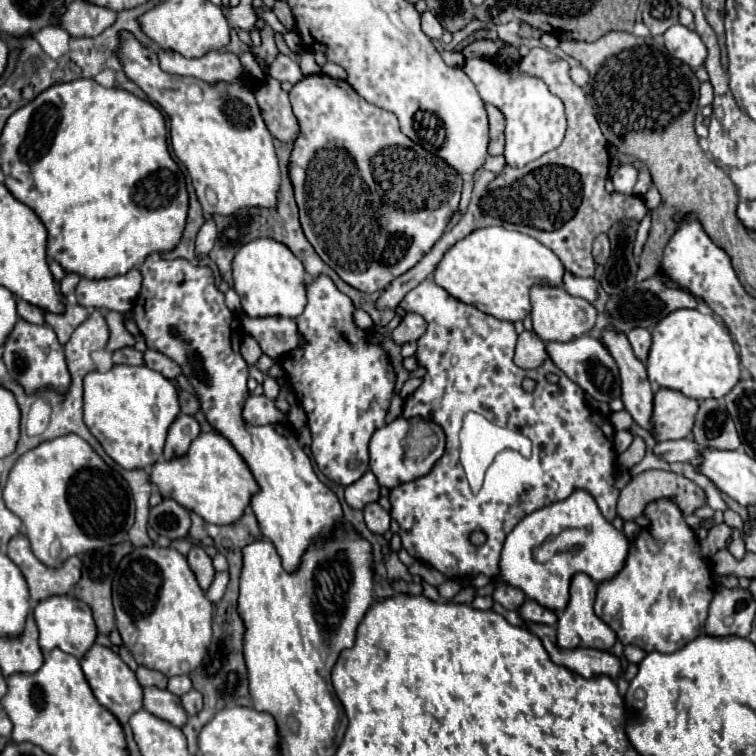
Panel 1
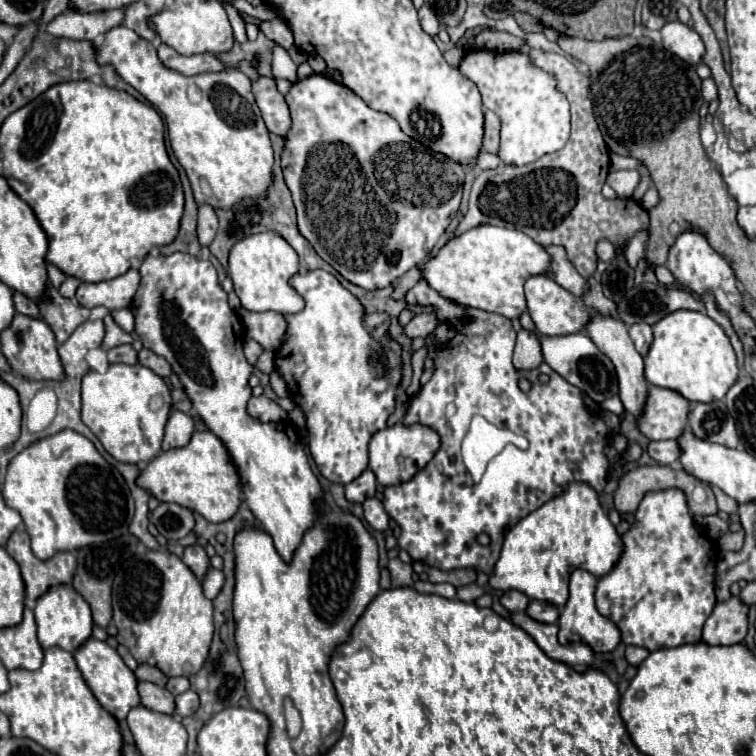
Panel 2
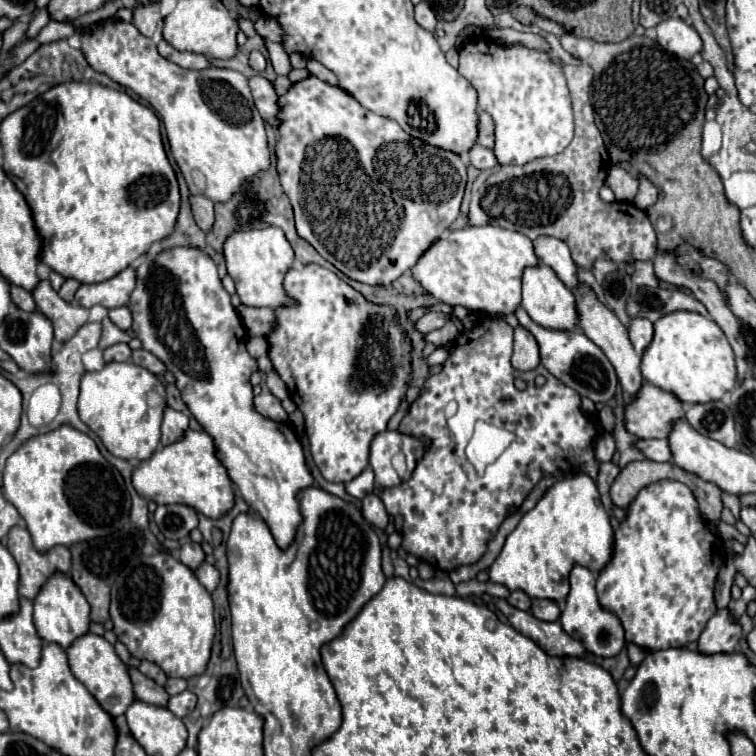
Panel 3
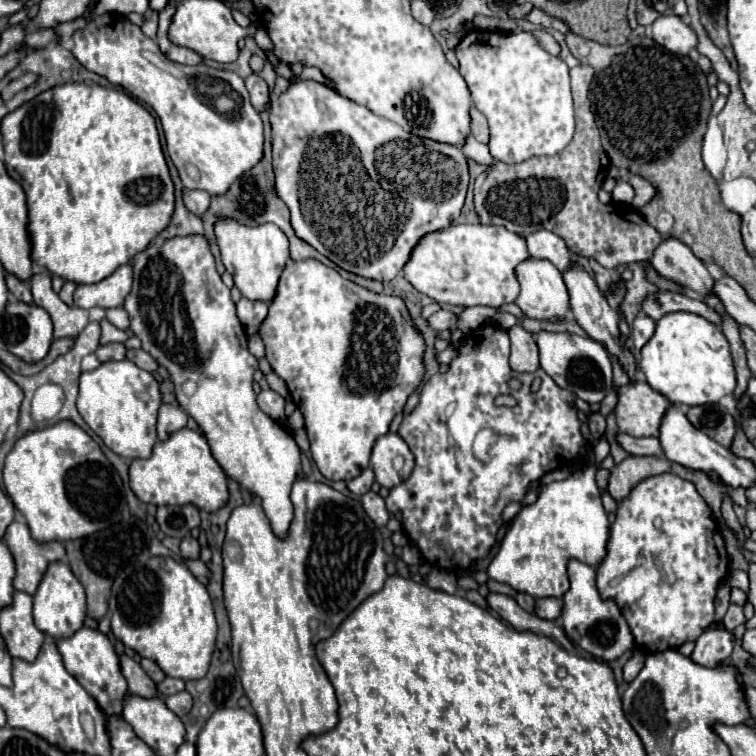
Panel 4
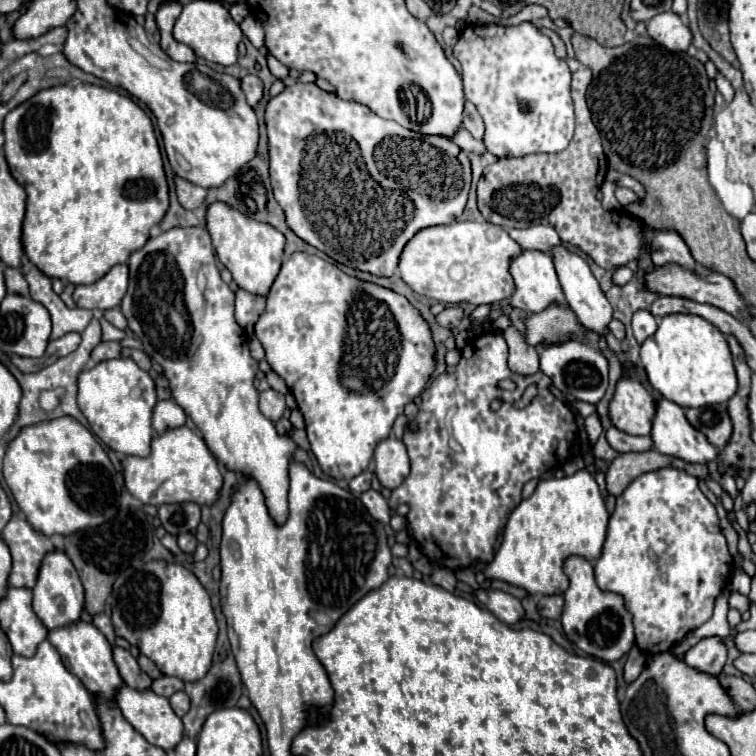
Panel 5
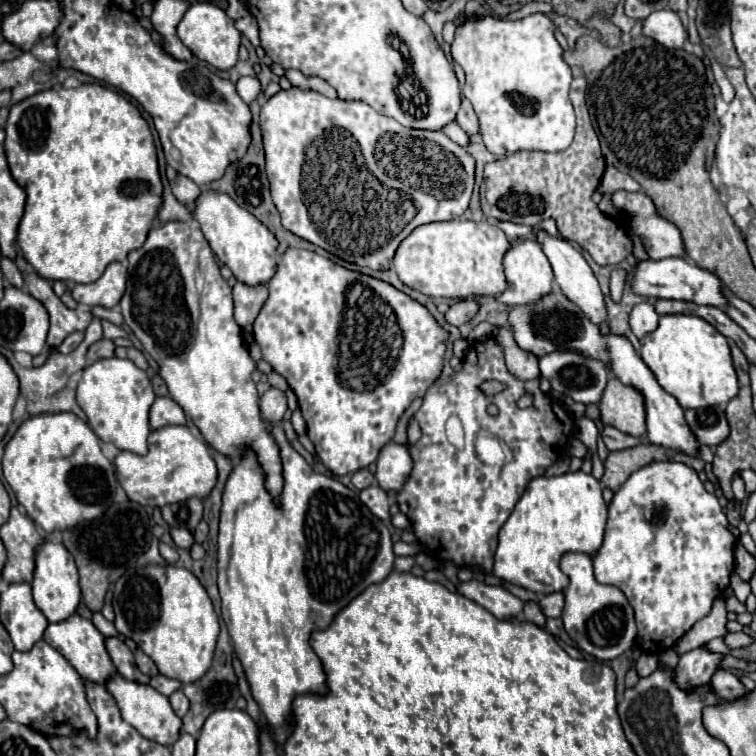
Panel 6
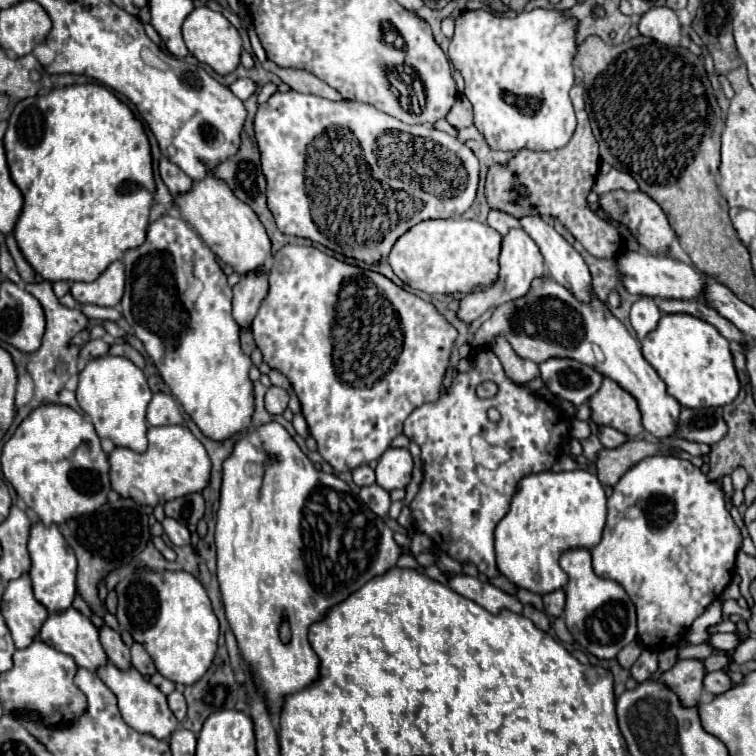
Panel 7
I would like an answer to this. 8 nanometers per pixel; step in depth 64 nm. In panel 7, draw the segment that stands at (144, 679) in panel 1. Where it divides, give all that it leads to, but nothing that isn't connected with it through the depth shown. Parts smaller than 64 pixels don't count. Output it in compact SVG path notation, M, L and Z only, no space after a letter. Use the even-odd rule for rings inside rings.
M134 644L134 646L130 648L130 652L132 652L132 666L134 666L142 676L152 676L152 674L156 674L156 666L154 666L152 658L146 654L146 650L144 650L142 644Z

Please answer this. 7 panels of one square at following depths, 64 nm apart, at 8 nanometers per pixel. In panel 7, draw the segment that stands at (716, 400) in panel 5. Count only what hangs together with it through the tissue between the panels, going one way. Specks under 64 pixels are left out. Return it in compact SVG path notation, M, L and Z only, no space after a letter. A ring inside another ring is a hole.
M662 314L656 330L642 342L642 356L664 380L666 390L684 408L726 406L738 396L740 384L728 340L708 322L690 314Z

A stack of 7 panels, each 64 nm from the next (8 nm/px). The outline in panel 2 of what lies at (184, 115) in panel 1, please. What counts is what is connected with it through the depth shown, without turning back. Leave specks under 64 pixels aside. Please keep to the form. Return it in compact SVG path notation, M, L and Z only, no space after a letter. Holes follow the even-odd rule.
M116 26L106 32L104 42L98 46L98 64L114 64L118 74L134 86L150 104L154 104L168 122L168 138L176 160L186 170L190 186L194 190L196 202L208 202L212 208L228 208L236 206L240 198L264 198L268 194L268 186L272 186L272 166L274 166L274 150L268 136L268 128L260 116L256 100L250 90L250 80L236 68L218 72L218 74L200 74L200 76L182 76L178 72L166 70L156 56L156 50L150 42L142 40L134 30L126 26ZM200 182L210 186L210 196L204 194Z

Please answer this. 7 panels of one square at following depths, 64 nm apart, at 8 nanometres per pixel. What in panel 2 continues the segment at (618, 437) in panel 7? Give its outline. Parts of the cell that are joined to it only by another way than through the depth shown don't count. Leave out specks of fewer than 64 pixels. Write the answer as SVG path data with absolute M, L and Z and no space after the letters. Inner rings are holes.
M660 440L660 442L650 442L648 454L658 462L658 464L674 464L680 460L680 442L678 440Z

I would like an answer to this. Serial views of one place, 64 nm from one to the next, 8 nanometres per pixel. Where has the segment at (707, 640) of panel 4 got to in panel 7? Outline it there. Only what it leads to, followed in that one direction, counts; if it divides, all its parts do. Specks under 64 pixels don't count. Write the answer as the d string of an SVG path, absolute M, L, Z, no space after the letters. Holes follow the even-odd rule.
M686 658L686 660L678 660L672 670L664 672L660 676L660 682L672 688L680 696L684 706L696 706L702 694L704 676L706 676L704 660Z

